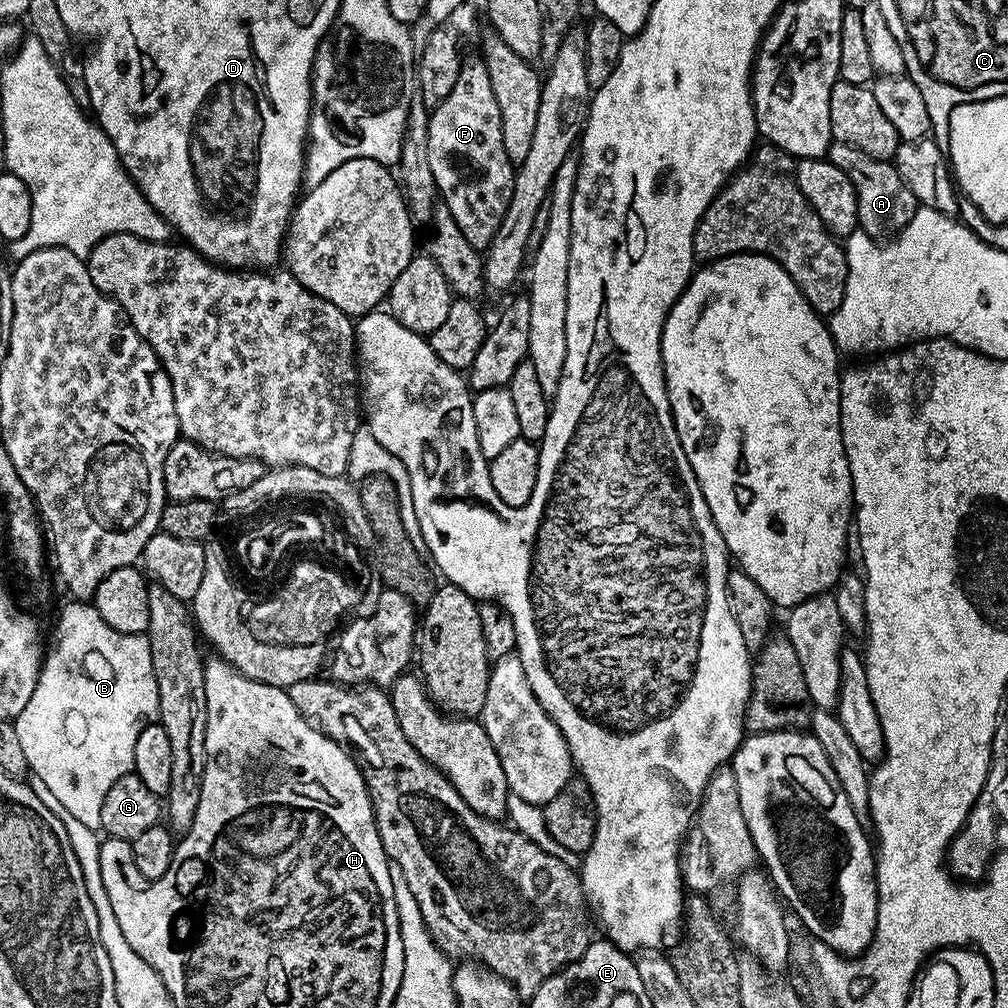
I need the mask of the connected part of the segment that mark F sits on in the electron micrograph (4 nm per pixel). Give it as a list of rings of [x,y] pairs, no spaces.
[[[465,59],[460,65],[454,90],[450,90],[450,94],[446,94],[446,98],[431,109],[428,117],[428,153],[430,170],[434,174],[443,207],[450,210],[458,230],[462,230],[470,246],[478,250],[487,249],[494,238],[494,230],[498,230],[502,222],[502,214],[506,214],[506,206],[510,206],[516,173],[514,162],[506,154],[506,146],[502,146],[502,114],[498,110],[498,98],[494,98],[494,86],[490,86],[488,65],[483,59]]]

